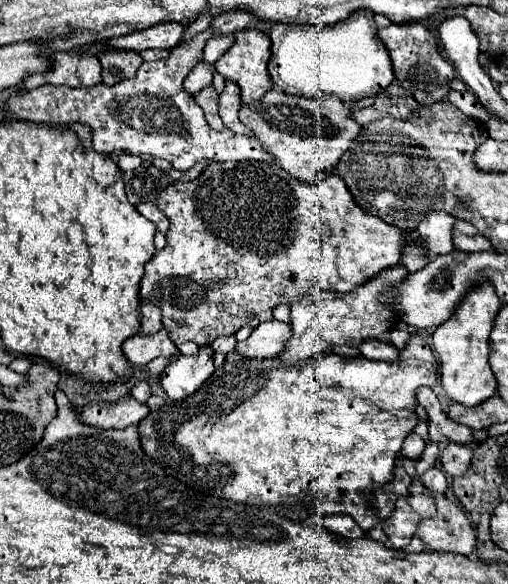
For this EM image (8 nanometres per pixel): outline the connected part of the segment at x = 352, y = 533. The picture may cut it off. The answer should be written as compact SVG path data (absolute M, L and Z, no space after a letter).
M328 515L324 519L324 527L346 539L364 537L364 531L358 527L358 523L350 515Z

